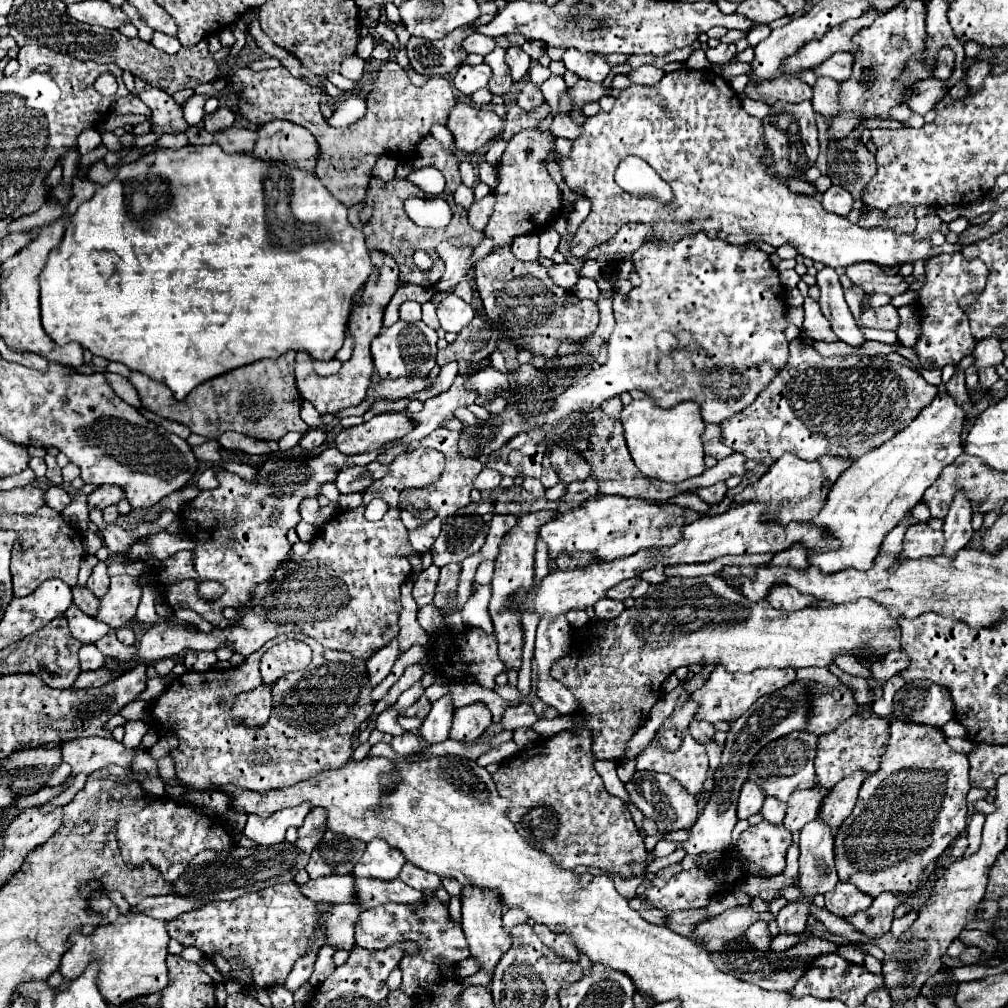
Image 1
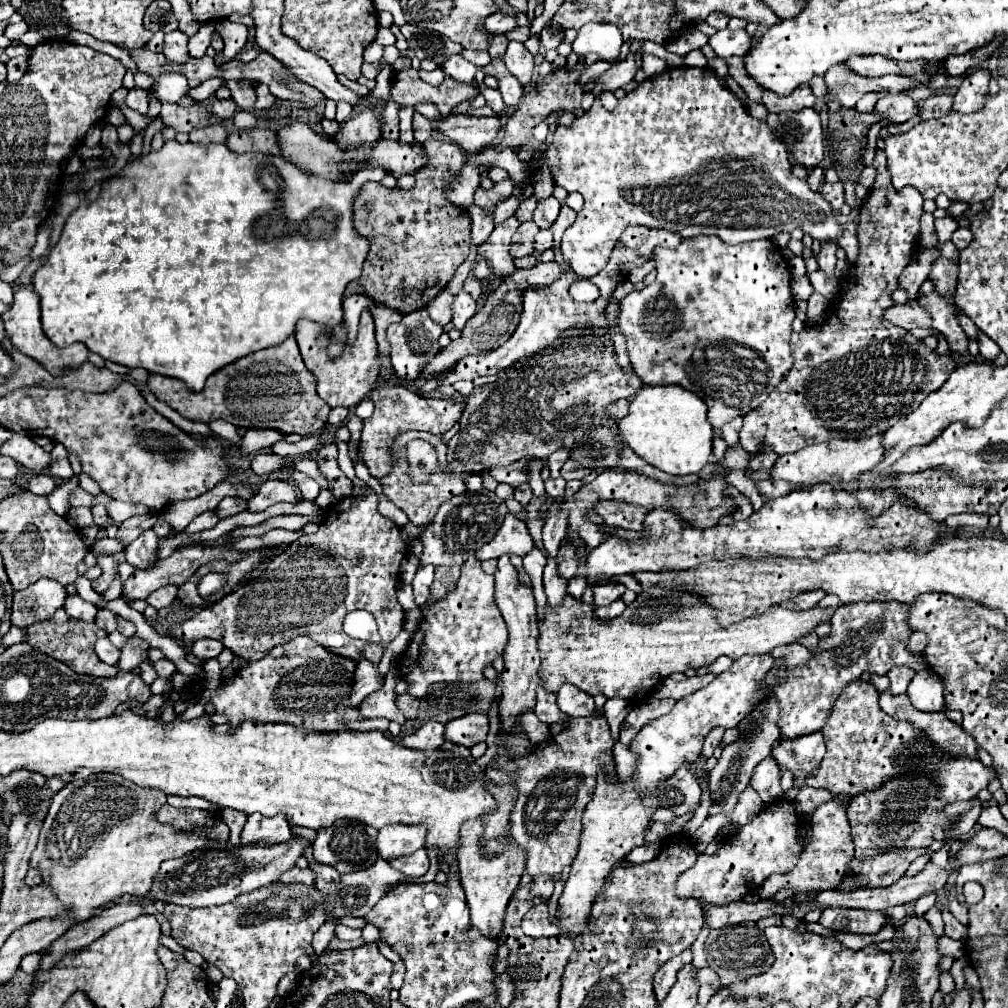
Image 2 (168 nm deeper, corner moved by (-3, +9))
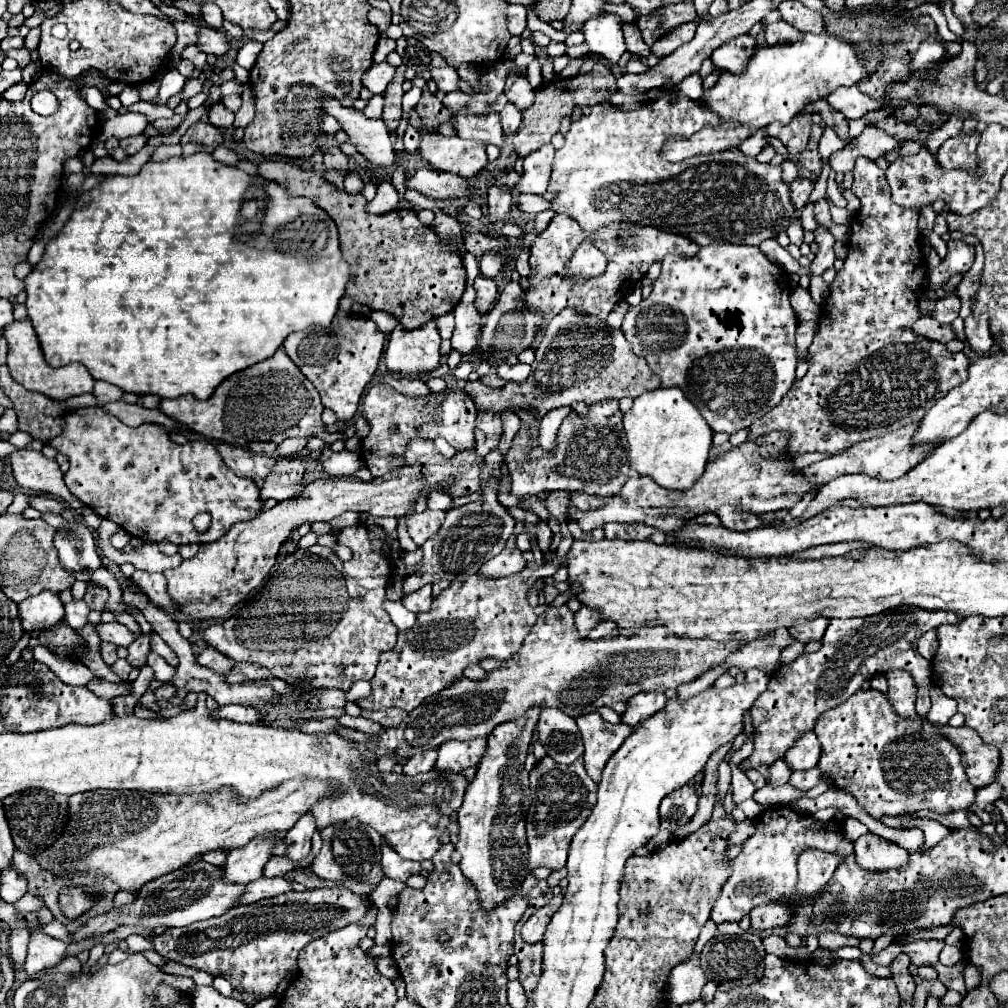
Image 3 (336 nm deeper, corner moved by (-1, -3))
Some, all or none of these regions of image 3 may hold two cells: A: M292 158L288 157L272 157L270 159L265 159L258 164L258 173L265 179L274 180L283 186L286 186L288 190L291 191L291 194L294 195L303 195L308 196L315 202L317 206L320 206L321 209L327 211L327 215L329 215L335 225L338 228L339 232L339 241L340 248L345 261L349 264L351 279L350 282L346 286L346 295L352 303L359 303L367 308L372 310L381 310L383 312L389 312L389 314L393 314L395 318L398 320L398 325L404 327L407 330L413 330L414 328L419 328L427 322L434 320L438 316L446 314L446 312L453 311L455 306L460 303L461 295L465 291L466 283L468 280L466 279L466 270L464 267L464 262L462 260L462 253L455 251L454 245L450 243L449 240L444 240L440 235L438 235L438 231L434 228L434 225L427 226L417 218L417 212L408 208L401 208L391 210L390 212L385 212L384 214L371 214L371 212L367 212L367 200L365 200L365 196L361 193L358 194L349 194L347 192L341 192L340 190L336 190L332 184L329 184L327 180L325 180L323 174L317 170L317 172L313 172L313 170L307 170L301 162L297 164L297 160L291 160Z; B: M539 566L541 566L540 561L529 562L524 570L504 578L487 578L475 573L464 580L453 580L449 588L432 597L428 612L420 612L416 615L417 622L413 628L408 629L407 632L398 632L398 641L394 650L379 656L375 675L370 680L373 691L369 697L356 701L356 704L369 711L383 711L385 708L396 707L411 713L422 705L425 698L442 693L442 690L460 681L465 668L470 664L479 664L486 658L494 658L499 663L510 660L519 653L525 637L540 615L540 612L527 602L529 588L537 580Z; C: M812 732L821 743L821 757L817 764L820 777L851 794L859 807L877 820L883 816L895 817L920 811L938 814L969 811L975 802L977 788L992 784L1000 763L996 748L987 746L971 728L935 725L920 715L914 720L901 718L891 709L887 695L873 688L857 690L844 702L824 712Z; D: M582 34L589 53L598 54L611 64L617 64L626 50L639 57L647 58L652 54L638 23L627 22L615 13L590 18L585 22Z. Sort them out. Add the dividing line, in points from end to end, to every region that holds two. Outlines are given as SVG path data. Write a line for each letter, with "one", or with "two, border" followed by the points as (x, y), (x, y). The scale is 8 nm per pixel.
A: one
B: one
C: two, border (936, 725), (935, 727), (938, 732), (960, 754), (966, 776), (976, 788)
D: two, border (626, 22), (621, 25), (626, 49)

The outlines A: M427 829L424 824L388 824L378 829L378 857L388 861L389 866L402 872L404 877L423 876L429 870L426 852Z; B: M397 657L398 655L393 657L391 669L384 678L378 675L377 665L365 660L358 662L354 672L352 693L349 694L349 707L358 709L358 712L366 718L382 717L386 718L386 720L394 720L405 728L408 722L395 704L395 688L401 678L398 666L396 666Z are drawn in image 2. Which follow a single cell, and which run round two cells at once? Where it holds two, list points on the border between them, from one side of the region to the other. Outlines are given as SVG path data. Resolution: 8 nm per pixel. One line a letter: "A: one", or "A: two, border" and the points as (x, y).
A: two, border (424, 848), (404, 855), (391, 856), (388, 860)
B: two, border (384, 678), (380, 687), (370, 693), (358, 705), (358, 708)

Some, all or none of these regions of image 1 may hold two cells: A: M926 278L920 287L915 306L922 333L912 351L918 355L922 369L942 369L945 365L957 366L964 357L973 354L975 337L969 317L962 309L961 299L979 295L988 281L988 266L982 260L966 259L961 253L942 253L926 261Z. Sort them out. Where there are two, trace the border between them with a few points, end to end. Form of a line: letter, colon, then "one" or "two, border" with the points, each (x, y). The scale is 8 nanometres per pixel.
A: one

